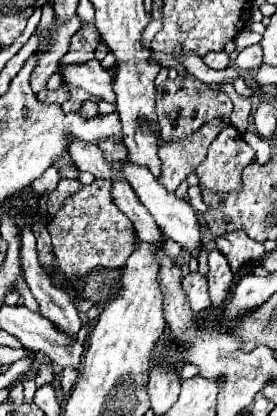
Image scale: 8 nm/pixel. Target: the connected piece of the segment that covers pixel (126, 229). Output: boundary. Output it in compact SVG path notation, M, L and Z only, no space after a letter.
M95 179L91 185L83 185L81 191L73 193L63 201L61 211L47 225L51 241L55 245L55 257L67 279L87 275L97 267L117 269L123 267L131 249L135 249L133 223L115 207L111 199L111 181Z

